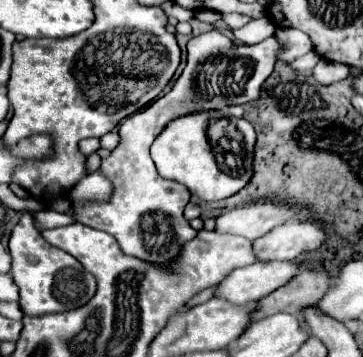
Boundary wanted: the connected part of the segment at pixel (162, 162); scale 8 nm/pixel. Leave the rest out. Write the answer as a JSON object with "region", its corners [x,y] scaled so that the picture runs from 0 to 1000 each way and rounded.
{"region":[[[551,311],[540,322],[507,322],[501,333],[479,333],[474,345],[463,345],[463,356],[452,356],[452,367],[419,401],[419,445],[446,496],[512,518],[523,541],[545,546],[556,563],[606,563],[656,541],[689,507],[689,490],[694,490],[689,462],[656,496],[639,496],[606,479],[573,401],[573,317],[567,311]]]}

